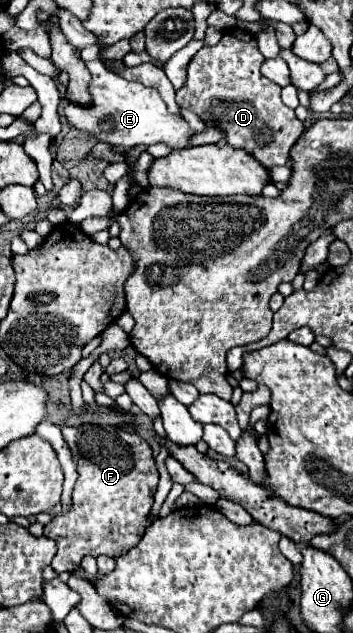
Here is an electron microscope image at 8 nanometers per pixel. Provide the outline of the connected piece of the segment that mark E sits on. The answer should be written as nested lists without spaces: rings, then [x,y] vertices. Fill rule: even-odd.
[[[91,60],[85,66],[93,76],[91,86],[89,86],[89,92],[93,96],[93,106],[83,108],[65,98],[63,112],[71,126],[85,130],[91,136],[95,136],[97,140],[113,144],[113,146],[131,148],[131,146],[139,146],[139,144],[151,146],[151,144],[159,144],[159,142],[163,142],[171,150],[181,150],[181,148],[189,146],[189,140],[195,132],[183,120],[183,116],[171,114],[167,110],[165,100],[161,98],[161,94],[155,88],[147,88],[141,82],[129,82],[129,80],[109,72],[101,60]]]

